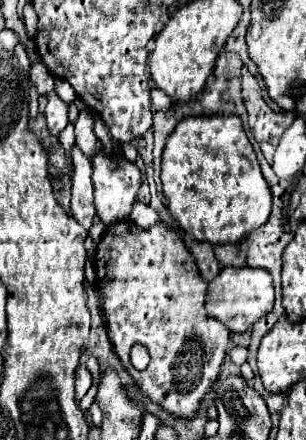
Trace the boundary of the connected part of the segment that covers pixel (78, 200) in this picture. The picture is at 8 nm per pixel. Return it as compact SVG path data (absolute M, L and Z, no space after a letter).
M73 148L74 181L72 181L72 217L84 227L92 227L94 187L92 187L92 163L79 148Z

